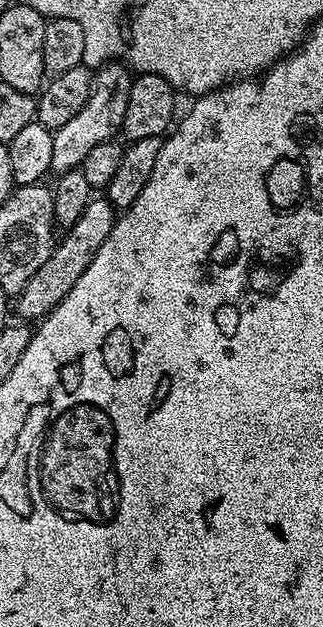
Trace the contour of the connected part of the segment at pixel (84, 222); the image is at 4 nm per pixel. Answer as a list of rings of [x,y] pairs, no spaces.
[[[92,198],[88,202],[84,214],[80,214],[80,218],[73,226],[65,231],[63,236],[66,237],[63,240],[61,237],[55,243],[54,250],[44,262],[44,266],[40,266],[40,270],[36,270],[36,274],[32,274],[32,278],[28,278],[24,290],[16,298],[19,321],[41,321],[42,317],[47,316],[53,308],[60,306],[60,302],[68,294],[68,290],[72,290],[72,286],[76,286],[76,278],[80,278],[80,274],[84,274],[84,270],[88,270],[88,262],[92,262],[92,258],[98,253],[100,246],[104,246],[104,238],[108,238],[108,234],[112,234],[115,219],[116,209],[109,200]]]

